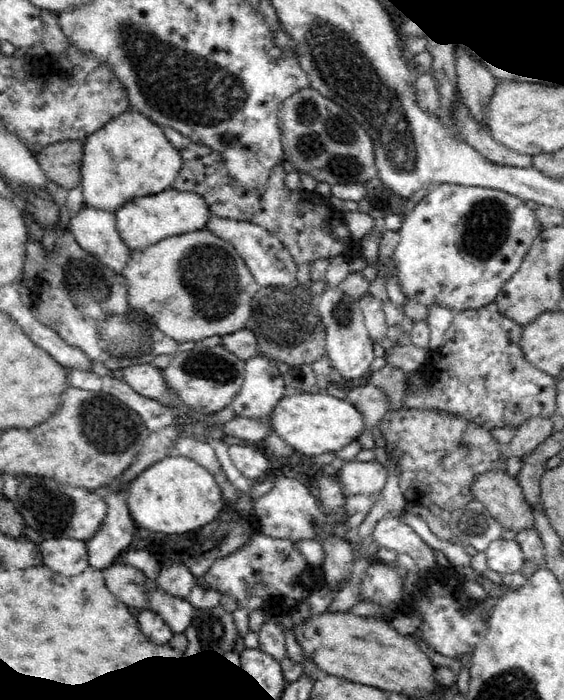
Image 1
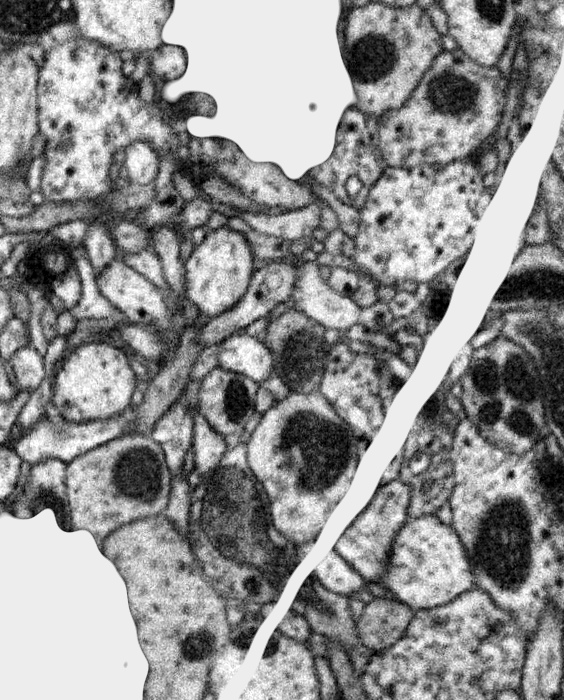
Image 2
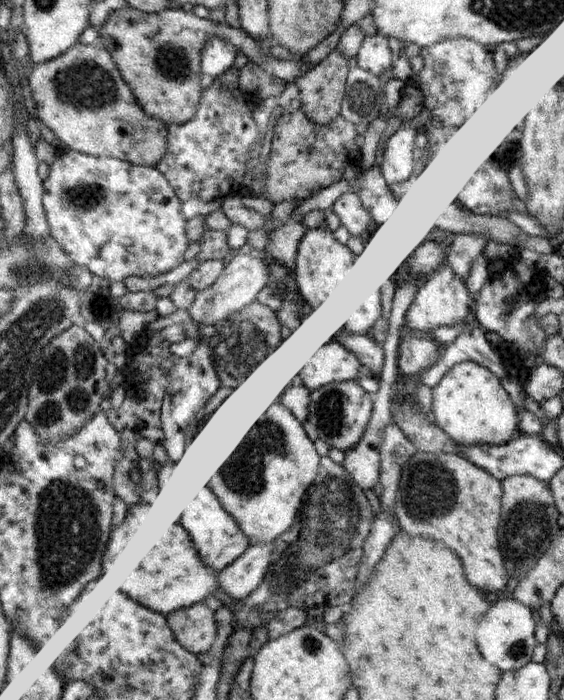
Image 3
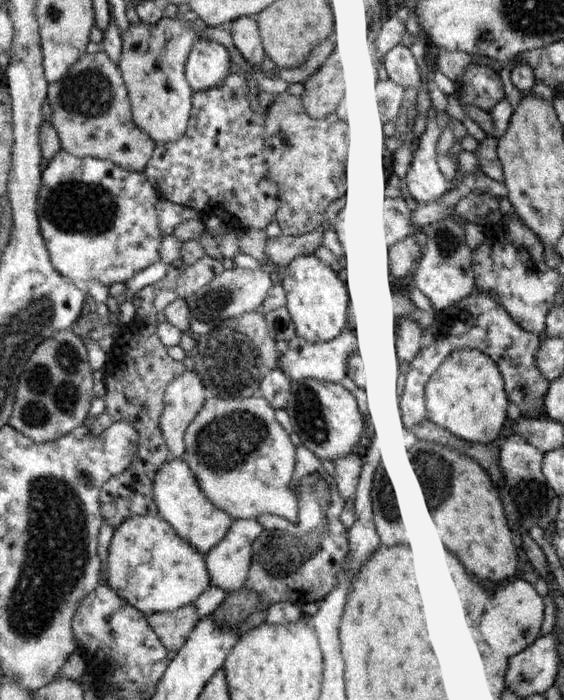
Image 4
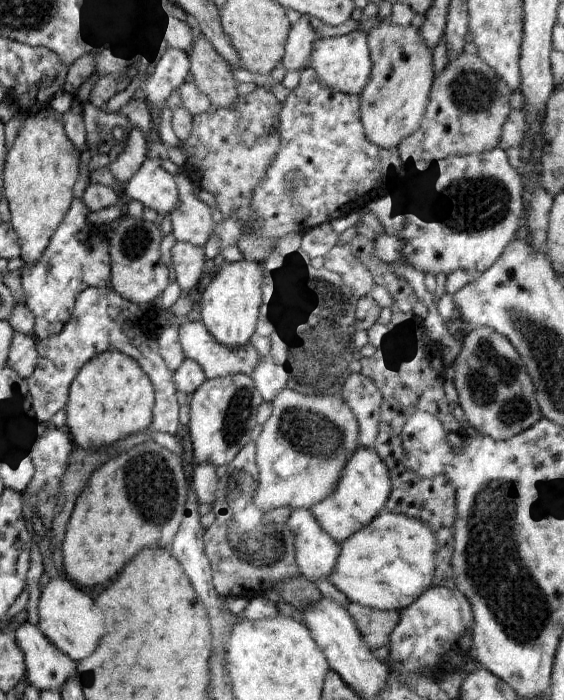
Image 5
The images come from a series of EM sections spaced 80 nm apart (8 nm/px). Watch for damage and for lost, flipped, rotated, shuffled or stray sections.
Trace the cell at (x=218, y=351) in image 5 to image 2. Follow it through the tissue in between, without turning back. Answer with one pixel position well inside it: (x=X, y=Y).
(x=243, y=355)

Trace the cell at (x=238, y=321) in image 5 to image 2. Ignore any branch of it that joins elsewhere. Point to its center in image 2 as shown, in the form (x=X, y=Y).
(x=217, y=276)

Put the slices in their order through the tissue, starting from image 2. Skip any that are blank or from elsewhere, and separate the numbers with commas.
2, 3, 1, 4, 5

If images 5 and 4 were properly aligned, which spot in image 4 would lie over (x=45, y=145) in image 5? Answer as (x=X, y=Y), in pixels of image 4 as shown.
(x=527, y=143)

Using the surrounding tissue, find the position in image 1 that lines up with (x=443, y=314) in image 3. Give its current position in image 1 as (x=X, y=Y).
(x=272, y=505)

